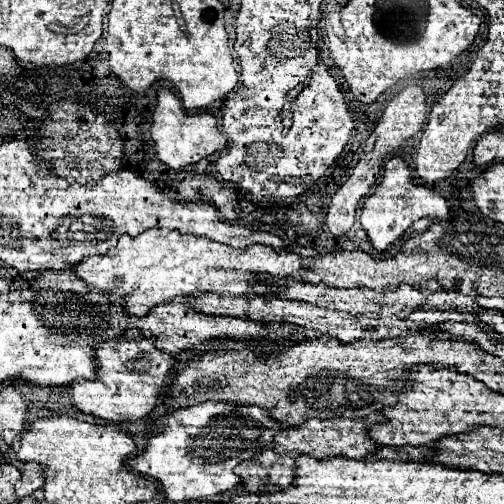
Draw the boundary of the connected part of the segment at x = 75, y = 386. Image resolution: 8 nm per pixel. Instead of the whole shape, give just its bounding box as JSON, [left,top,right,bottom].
[68,340,174,422]

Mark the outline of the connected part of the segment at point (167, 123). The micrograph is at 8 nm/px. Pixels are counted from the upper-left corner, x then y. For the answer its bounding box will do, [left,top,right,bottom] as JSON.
[152,88,226,170]

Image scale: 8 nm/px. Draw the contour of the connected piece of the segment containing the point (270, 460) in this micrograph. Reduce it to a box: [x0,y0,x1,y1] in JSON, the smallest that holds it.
[236,418,376,492]

